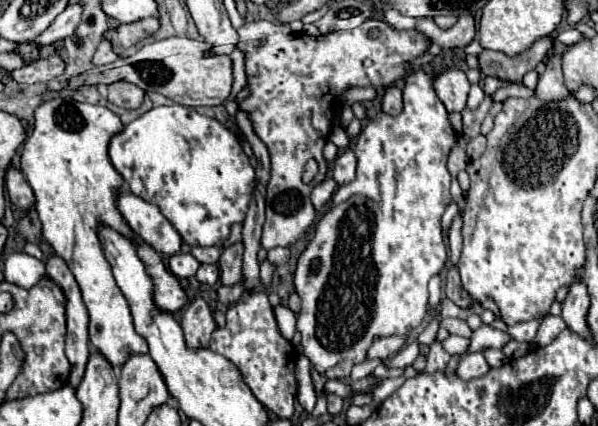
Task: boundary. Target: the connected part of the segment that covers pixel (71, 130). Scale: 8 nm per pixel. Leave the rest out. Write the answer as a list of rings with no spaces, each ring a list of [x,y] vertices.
[[[55,98],[51,102],[43,102],[41,106],[37,106],[33,130],[27,136],[27,140],[23,144],[23,152],[21,152],[21,170],[37,198],[35,208],[37,208],[41,224],[43,224],[43,238],[53,246],[55,254],[61,256],[67,262],[69,270],[73,272],[73,276],[79,284],[79,290],[83,294],[83,302],[87,306],[89,318],[91,318],[91,322],[89,322],[91,346],[101,350],[101,354],[113,366],[121,366],[131,354],[147,354],[147,342],[133,328],[129,304],[111,276],[111,266],[107,264],[107,260],[101,252],[99,238],[97,238],[99,224],[107,224],[107,226],[115,228],[117,232],[135,238],[135,234],[123,222],[123,218],[115,206],[117,190],[123,186],[123,178],[109,160],[109,142],[115,134],[119,134],[119,130],[123,130],[123,124],[121,124],[119,116],[115,112],[111,112],[109,108]]]

